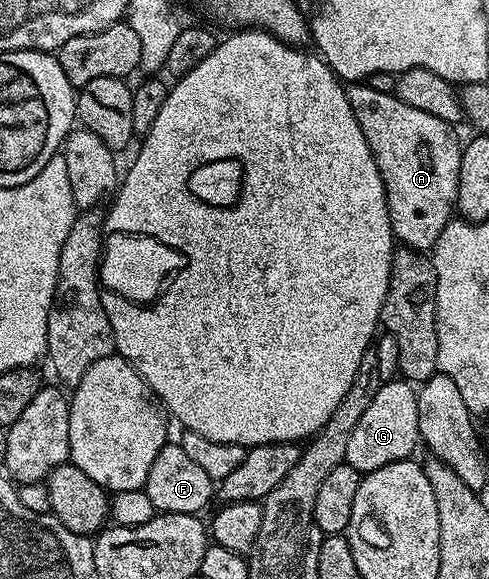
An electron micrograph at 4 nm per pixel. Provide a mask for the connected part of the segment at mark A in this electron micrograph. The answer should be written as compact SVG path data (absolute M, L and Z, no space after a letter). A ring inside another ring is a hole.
M367 84L347 85L346 95L382 177L395 239L415 252L433 251L458 200L463 143L454 135L455 127L412 108L412 104L404 104L393 93L376 92Z

